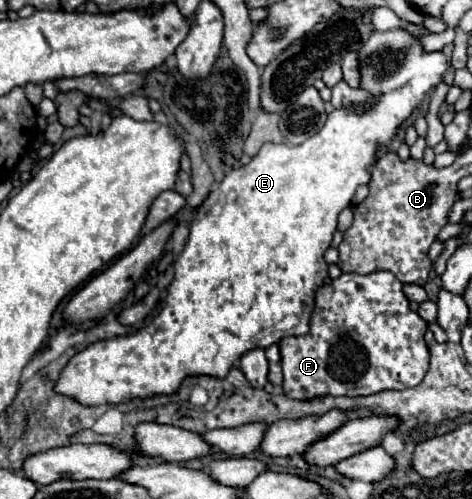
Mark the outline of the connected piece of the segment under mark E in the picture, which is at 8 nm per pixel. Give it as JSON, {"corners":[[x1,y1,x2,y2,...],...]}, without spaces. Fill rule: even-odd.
{"corners":[[403,28,393,30,393,32,375,32,369,38,369,42,365,42,363,48,357,54,359,54,359,60,361,60,361,88,365,88,367,92,379,96,377,106,375,108,367,108,367,112,363,112,363,114,355,114,351,110,333,110,329,114,325,126,315,136,305,140,301,146,293,146,293,144,263,144,259,154,247,166,241,166,241,168,229,172,223,178,221,186,215,192,211,192,205,198,205,202,199,206,199,210,195,214,195,220,191,222,189,240,187,240,183,252,175,259,175,280,167,286,167,294,161,300,161,306,159,306,157,314,143,328,139,328,135,332,129,332,129,334,123,334,123,336,115,336,111,340,93,342,85,350,77,352,59,374,59,380,55,384,55,392,57,394,69,396,69,398,77,400,83,406,123,404,123,402,127,402,131,398,137,398,137,396,139,398,147,398,151,394,177,394,179,388,181,388,183,378,187,378,187,376,225,378,229,374,233,362,239,360,247,350,269,348,271,344,277,344,283,336,299,336,299,334,305,334,309,330,309,314,313,310,313,298,315,298,315,292,319,290,319,286,323,284,325,276,327,276,327,264,323,260,323,254,331,246,331,234,337,230,339,212,351,204,351,198,353,198,357,186,369,182,369,170,367,168,375,162,375,152,383,150,391,142,391,138,395,136,395,130,411,116,413,108,417,108,421,104,425,92,441,82,441,76,447,70,447,58,445,58,443,52,425,54,419,48,417,40,409,32,405,32],[289,314,297,318,295,326,289,324]]}

